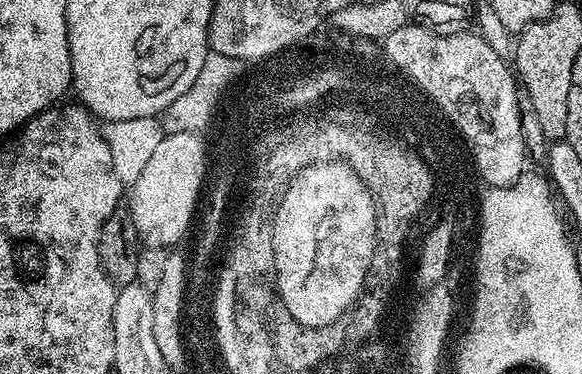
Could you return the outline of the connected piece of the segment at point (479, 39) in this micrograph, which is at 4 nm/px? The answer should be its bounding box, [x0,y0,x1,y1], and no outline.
[383,21,527,187]

